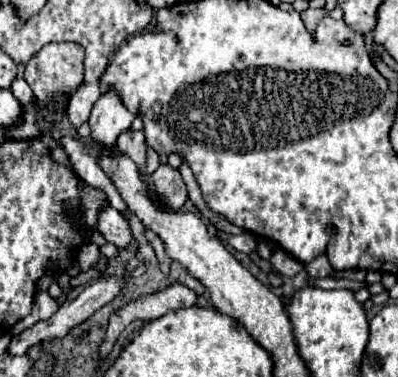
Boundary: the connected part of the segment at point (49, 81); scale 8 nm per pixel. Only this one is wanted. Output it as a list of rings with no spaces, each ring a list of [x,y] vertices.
[[[47,43],[41,47],[25,65],[25,81],[33,89],[33,95],[41,105],[51,109],[65,109],[67,99],[77,91],[83,83],[83,47],[77,43]]]

